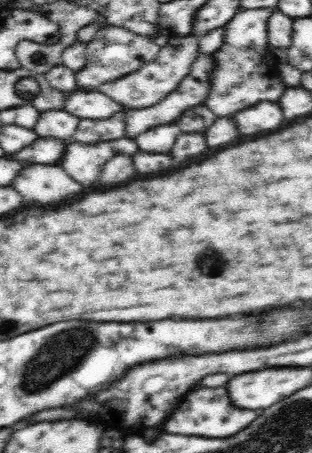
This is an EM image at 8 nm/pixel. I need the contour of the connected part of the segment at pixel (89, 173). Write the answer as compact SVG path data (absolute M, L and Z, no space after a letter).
M128 138L100 142L100 144L68 144L64 156L60 158L60 166L80 184L92 184L100 178L104 164L118 152L134 154L136 144Z

